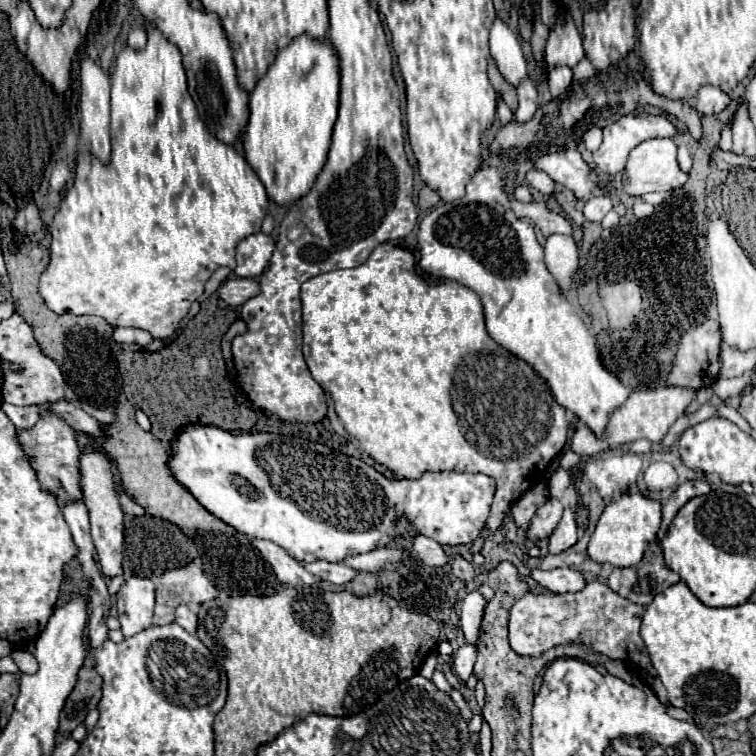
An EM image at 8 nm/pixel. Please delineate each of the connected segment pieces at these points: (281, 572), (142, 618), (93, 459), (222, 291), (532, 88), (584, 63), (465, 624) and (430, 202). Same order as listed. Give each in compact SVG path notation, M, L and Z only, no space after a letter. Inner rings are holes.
M254 539L252 541L254 547L262 553L262 557L272 565L276 577L286 583L286 585L294 585L294 587L308 587L308 585L314 585L318 583L320 579L312 573L308 573L296 559L292 559L282 547L278 547L276 543L272 541L260 541L260 539Z
M128 577L126 585L116 593L118 621L122 625L124 637L134 637L152 625L154 617L154 583L150 579Z
M96 447L90 451L82 451L78 457L78 469L80 469L80 489L82 489L82 501L90 513L90 533L92 541L102 565L102 571L106 577L122 575L122 549L124 549L124 509L120 505L120 485L118 477L112 473L114 463L108 455L102 455Z
M230 277L230 279L226 279L220 285L220 289L218 289L220 299L224 299L232 307L244 305L248 299L252 299L258 293L260 293L258 281L254 281L254 279L242 279L242 277Z
M524 77L518 85L516 85L516 93L518 93L518 101L520 101L520 107L516 109L514 113L514 121L530 121L536 113L536 109L540 107L538 103L538 87L536 87L536 81L530 79L530 77Z
M584 57L584 59L572 69L572 73L574 73L574 81L578 81L578 83L586 83L586 81L594 75L594 69L592 69L592 63Z
M478 591L468 593L462 601L460 625L462 625L464 637L466 637L468 643L478 641L478 629L480 629L480 621L482 621L482 615L484 615L484 607L486 607L486 599Z
M422 189L418 193L418 207L436 207L440 203L440 197L432 189Z

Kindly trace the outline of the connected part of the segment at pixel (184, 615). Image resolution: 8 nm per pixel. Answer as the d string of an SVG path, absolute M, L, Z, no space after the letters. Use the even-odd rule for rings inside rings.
M178 605L178 609L176 609L176 623L178 623L180 627L184 627L188 633L196 635L198 617L196 617L196 613L194 613L188 605Z

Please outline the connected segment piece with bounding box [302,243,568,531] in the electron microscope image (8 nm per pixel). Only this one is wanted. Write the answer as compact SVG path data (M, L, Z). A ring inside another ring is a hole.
M380 243L370 253L370 259L366 259L366 263L352 269L336 269L308 279L302 285L302 315L304 315L304 345L302 345L304 361L316 383L324 391L328 391L332 409L336 411L336 417L340 419L344 431L358 441L360 449L372 455L372 459L378 461L380 465L388 467L396 477L418 479L424 471L466 471L466 473L484 473L494 477L496 495L492 503L492 513L486 521L486 527L490 531L496 531L502 525L502 519L512 507L512 503L542 479L548 463L562 451L568 433L566 411L554 401L542 377L524 361L514 359L486 333L482 303L472 289L448 279L430 281L428 277L418 273L416 259L408 249L402 249L392 243Z

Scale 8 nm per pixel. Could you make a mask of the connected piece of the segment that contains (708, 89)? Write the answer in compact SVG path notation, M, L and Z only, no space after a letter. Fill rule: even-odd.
M704 85L704 87L700 87L698 93L696 93L696 105L694 105L694 109L696 109L700 115L716 115L716 113L720 113L728 103L730 103L730 97L728 97L720 87Z

